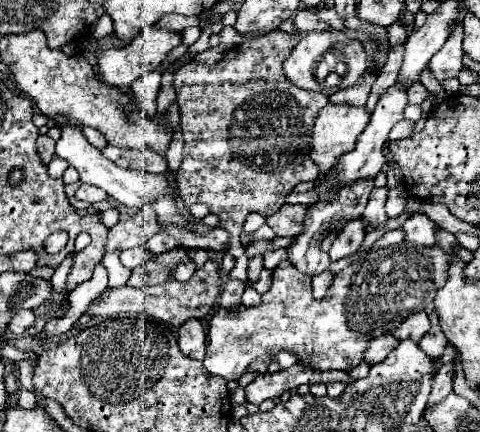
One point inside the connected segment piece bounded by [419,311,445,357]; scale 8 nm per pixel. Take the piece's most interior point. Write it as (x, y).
(432, 341)

